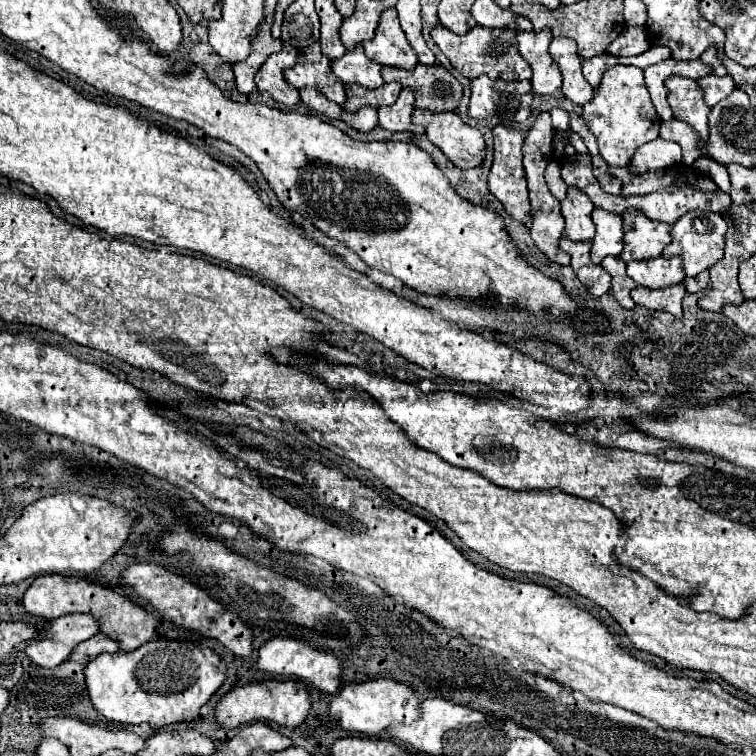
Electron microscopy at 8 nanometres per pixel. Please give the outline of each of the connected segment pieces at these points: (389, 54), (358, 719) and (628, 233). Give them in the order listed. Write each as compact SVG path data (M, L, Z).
M389 7L385 13L381 13L375 37L371 41L363 41L363 47L365 55L379 65L391 65L409 71L417 63L417 53L413 53L409 41L405 39L395 7Z
M373 679L365 683L347 683L331 701L329 715L347 731L367 737L379 735L393 723L413 723L419 715L419 699L411 687L393 679Z
M623 213L623 251L621 261L637 261L637 259L653 259L661 255L663 247L671 241L671 227L661 221L649 221L643 213Z

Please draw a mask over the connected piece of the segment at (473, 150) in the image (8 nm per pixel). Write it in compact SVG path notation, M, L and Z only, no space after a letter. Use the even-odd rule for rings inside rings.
M427 109L413 111L413 123L423 125L427 137L459 167L471 169L485 159L485 141L479 129L461 121L453 111L431 113Z

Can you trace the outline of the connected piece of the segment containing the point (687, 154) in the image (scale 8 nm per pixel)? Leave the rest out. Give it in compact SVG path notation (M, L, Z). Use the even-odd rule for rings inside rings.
M677 119L665 121L661 125L661 135L659 137L667 139L667 141L675 141L675 143L681 145L685 165L693 165L693 161L697 157L707 155L705 149L701 149L701 153L697 153L697 133L693 133L691 125L685 125L685 121L677 121Z

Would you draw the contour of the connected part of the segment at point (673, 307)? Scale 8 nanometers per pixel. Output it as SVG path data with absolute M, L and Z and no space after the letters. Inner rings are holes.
M683 283L663 287L663 289L649 289L649 287L635 287L631 291L631 297L637 305L643 305L653 311L667 311L673 313L677 319L683 315L681 301L685 297Z

